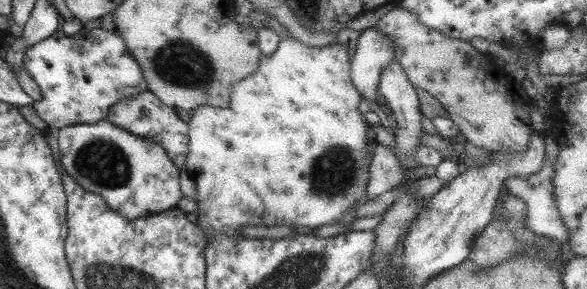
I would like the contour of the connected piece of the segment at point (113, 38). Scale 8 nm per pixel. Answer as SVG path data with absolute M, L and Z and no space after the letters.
M99 26L91 29L82 27L77 34L71 36L63 34L60 30L55 31L25 49L22 66L40 88L42 96L39 100L32 101L33 110L51 129L60 129L77 123L95 124L98 120L106 118L108 106L131 95L147 91L140 68L130 55L124 40L118 34L101 29Z

